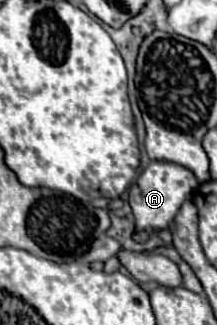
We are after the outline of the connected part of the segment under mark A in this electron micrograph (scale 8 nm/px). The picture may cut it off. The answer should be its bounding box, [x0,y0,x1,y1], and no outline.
[128,160,198,242]

